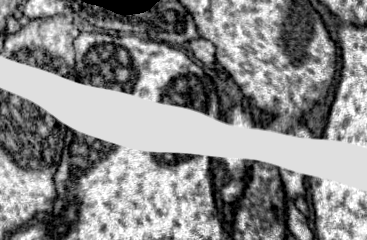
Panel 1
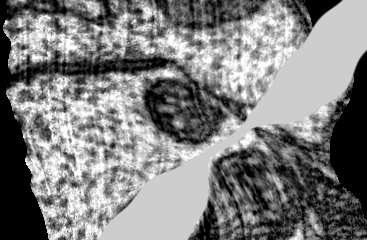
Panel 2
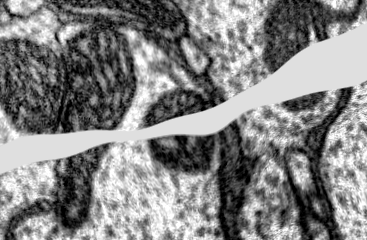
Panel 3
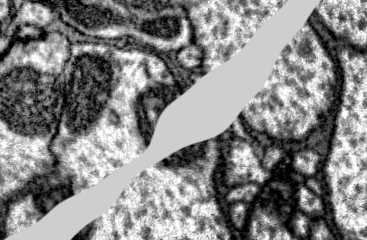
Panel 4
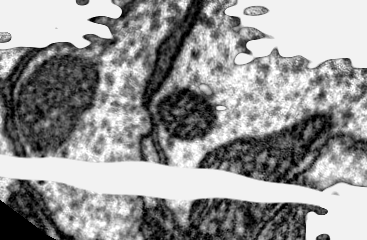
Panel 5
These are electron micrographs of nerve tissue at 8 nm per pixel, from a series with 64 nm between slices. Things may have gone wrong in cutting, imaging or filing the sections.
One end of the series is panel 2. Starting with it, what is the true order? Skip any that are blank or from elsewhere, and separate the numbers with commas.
2, 5, 3, 1, 4

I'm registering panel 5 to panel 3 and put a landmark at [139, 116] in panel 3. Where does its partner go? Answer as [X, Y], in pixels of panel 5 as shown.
[217, 135]

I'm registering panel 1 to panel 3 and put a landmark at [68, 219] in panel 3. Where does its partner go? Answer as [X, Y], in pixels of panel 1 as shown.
[60, 224]

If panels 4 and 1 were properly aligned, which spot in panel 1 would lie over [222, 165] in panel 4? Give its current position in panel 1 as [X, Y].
[209, 163]

